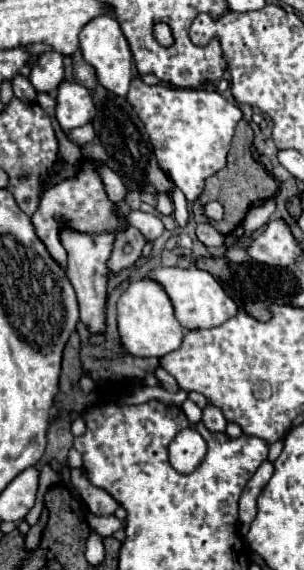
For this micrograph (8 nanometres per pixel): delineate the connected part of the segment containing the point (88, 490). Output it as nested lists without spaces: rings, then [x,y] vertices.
[[[71,470],[71,484],[75,486],[75,490],[81,494],[81,498],[85,500],[89,512],[97,514],[97,516],[111,516],[117,510],[117,500],[107,494],[105,490],[93,486],[87,476],[83,474],[83,470]]]

